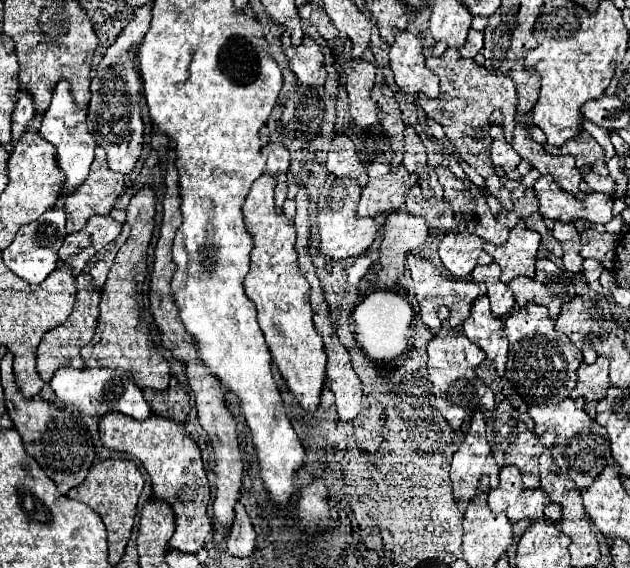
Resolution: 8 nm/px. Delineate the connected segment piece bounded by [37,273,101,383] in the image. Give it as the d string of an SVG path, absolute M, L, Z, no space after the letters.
M79 273L77 275L77 287L79 287L79 293L77 293L77 301L75 301L75 307L73 307L73 313L69 315L69 319L47 331L39 343L39 349L37 349L37 371L41 375L41 379L45 383L51 381L53 373L57 371L59 365L75 365L75 367L85 367L83 363L83 357L81 357L81 347L85 347L93 335L95 335L95 327L97 327L97 319L99 319L99 301L101 301L101 289L97 289L93 283L91 283L91 277L87 277L87 273Z

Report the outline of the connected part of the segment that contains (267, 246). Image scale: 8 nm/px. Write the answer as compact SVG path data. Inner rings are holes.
M261 175L243 205L243 215L245 215L245 223L247 229L253 237L253 251L251 251L251 269L249 275L245 277L245 293L247 297L255 303L259 315L259 325L261 331L265 335L265 341L269 345L271 357L275 359L283 379L287 381L289 391L295 395L295 399L299 401L299 405L307 411L315 411L319 405L319 397L321 397L321 389L323 389L323 381L325 381L325 363L327 363L327 355L323 351L323 341L317 335L315 327L313 327L313 313L309 307L309 283L307 279L301 275L299 265L297 265L297 251L295 251L295 225L291 219L285 217L283 211L275 209L275 199L273 199L273 189L277 185L277 179L273 175Z

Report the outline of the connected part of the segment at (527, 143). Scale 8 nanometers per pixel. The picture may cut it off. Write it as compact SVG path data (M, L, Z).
M525 115L515 117L515 131L513 131L513 149L521 155L521 159L529 161L533 169L541 171L543 175L553 175L555 183L565 189L567 193L573 193L577 199L583 199L583 191L579 189L581 183L581 171L575 167L575 159L571 155L551 155L547 153L539 143L535 143L529 137L527 131L527 119Z

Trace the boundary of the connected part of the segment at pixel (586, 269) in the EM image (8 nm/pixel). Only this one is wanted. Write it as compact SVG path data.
M585 259L585 261L583 261L583 273L585 273L585 277L587 277L587 283L589 283L589 287L591 287L593 291L599 291L599 293L603 291L601 283L599 283L601 271L603 271L603 265L601 265L599 261L595 261L595 259Z

